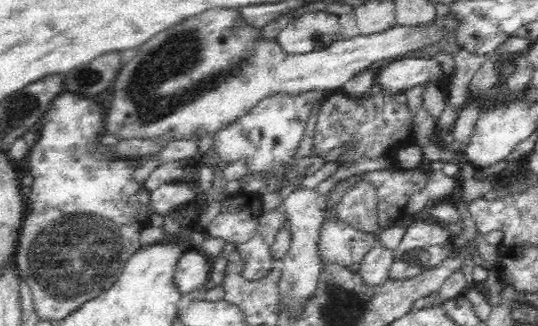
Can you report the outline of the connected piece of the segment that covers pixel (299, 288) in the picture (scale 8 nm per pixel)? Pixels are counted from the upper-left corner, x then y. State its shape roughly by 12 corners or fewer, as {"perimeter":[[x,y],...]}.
{"perimeter":[[316,186],[284,198],[292,245],[282,266],[284,304],[315,287],[325,208]]}

